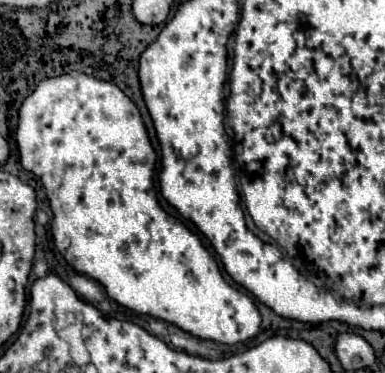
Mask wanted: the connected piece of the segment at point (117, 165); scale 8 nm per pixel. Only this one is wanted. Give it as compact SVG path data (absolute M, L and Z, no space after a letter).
M64 73L58 77L48 77L44 81L40 81L36 85L36 89L24 99L24 103L18 109L18 127L16 127L16 143L18 143L18 151L20 151L20 163L26 171L34 173L36 177L40 177L42 185L46 187L46 195L50 201L50 209L54 213L50 229L52 229L52 237L54 237L54 245L56 249L62 253L62 257L66 259L66 263L76 269L78 273L84 273L88 277L92 277L94 281L98 281L104 289L106 295L110 299L114 299L116 303L136 311L136 313L144 313L144 315L152 315L156 319L168 321L176 327L180 327L186 333L192 333L200 339L208 339L208 341L216 341L216 343L226 343L226 345L234 345L234 343L242 343L246 339L252 339L260 332L260 312L252 296L241 289L226 283L218 263L212 259L212 255L206 251L206 247L202 245L200 237L190 233L178 219L166 215L166 211L160 207L158 199L156 199L156 191L154 191L154 183L152 183L152 175L154 175L154 163L156 163L156 153L150 145L146 127L142 123L140 111L138 107L118 89L118 85L110 83L110 81L102 81L96 79L92 75L84 75L84 73Z

